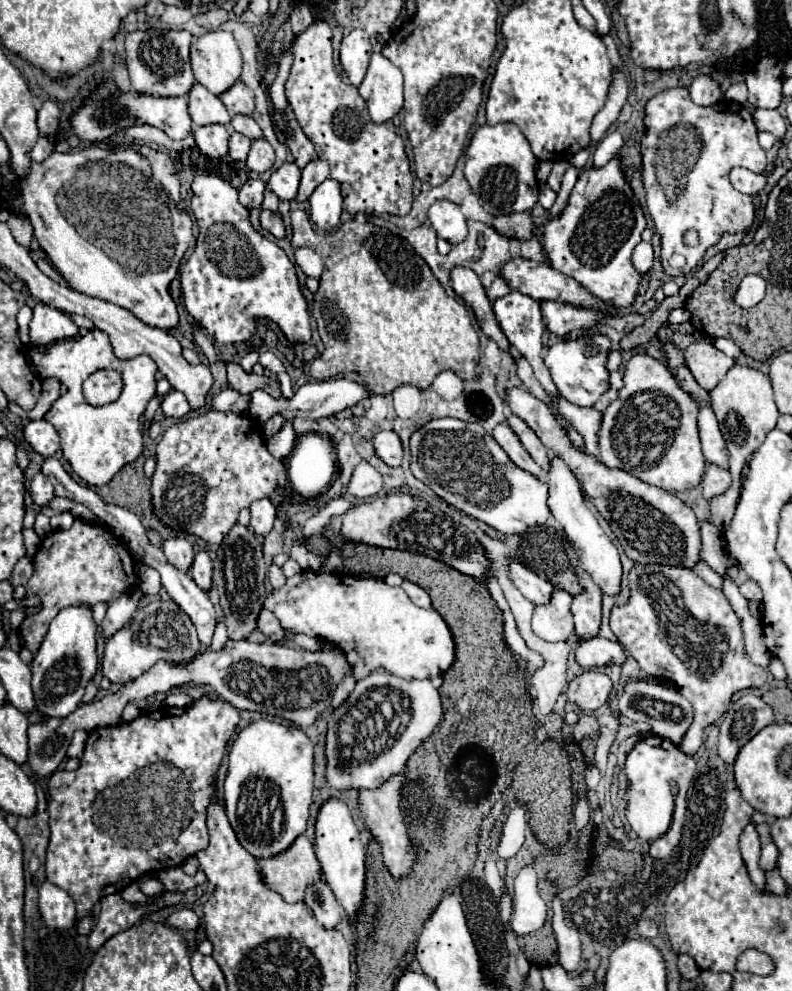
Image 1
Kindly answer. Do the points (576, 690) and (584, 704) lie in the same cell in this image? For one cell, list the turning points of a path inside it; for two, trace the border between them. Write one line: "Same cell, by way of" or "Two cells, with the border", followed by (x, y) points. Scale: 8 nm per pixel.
Same cell, by way of (580, 697)

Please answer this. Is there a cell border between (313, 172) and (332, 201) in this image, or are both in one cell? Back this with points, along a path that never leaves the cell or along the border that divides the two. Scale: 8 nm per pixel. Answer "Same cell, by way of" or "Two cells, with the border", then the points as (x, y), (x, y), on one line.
Two cells, with the border (307, 202), (314, 193), (314, 190), (324, 180), (329, 178)

